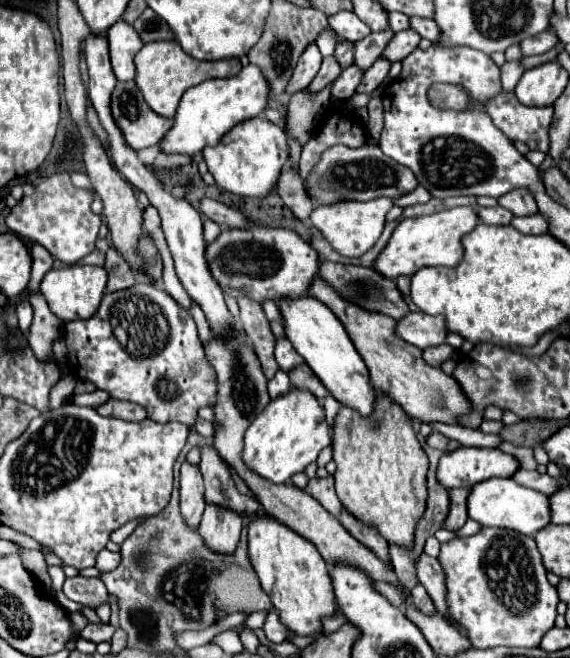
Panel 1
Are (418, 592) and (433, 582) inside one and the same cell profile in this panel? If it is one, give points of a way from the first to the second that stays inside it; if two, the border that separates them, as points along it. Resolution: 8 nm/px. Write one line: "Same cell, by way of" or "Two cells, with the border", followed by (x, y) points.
Two cells, with the border (419, 583), (423, 584), (423, 586), (425, 586), (425, 588), (427, 589), (429, 596), (431, 596), (434, 605), (436, 606), (436, 611)

